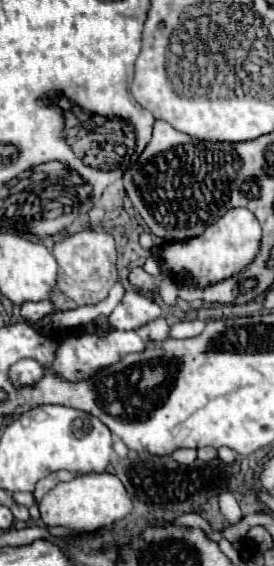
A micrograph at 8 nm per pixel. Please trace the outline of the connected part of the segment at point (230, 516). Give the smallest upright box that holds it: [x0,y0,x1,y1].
[218,491,242,525]

